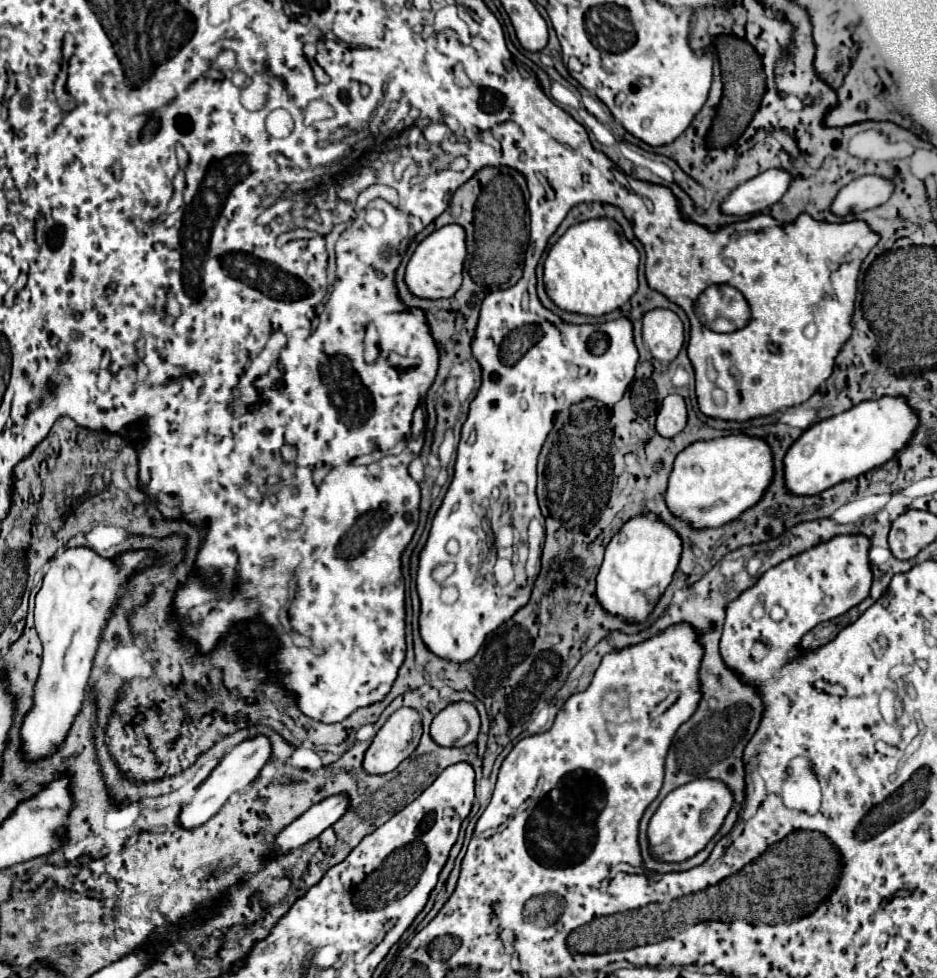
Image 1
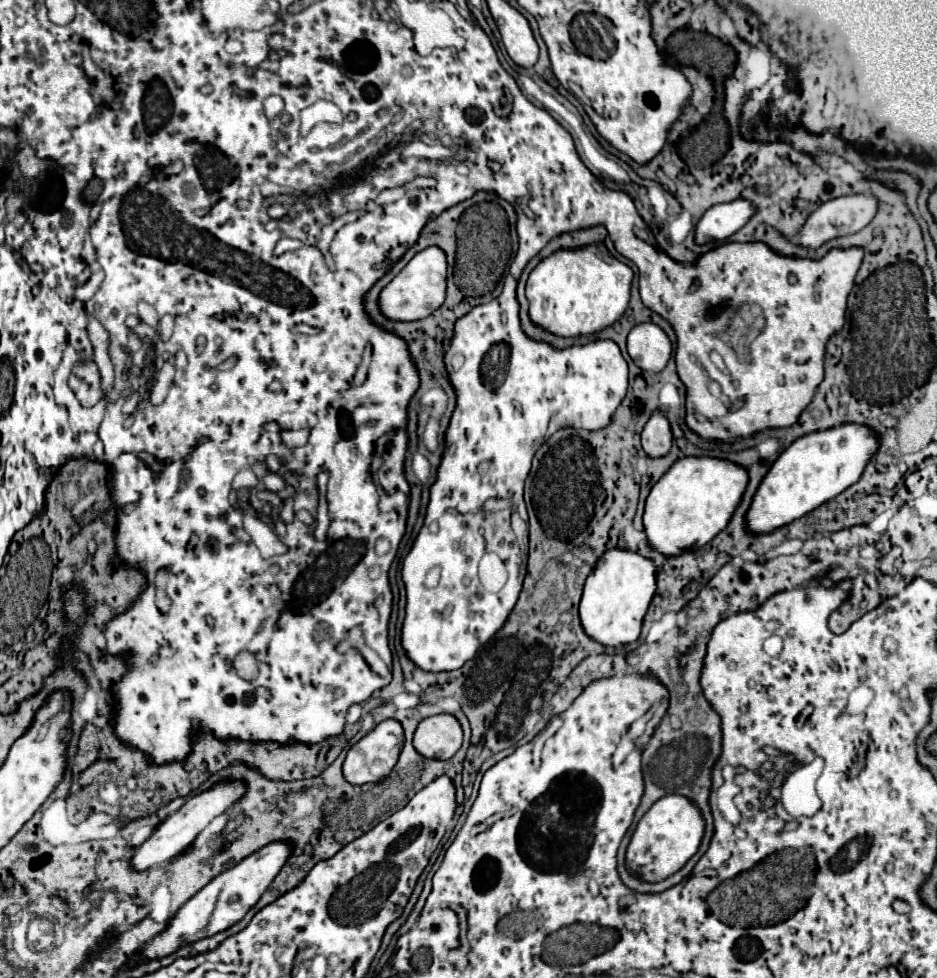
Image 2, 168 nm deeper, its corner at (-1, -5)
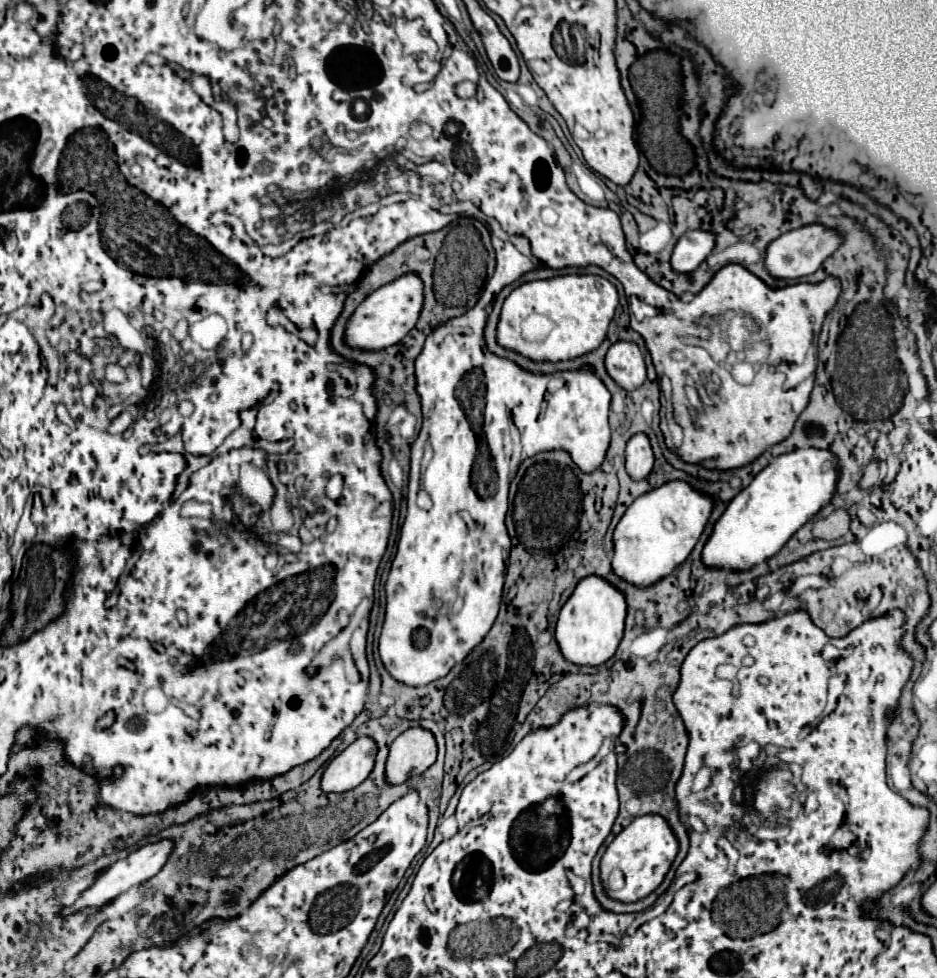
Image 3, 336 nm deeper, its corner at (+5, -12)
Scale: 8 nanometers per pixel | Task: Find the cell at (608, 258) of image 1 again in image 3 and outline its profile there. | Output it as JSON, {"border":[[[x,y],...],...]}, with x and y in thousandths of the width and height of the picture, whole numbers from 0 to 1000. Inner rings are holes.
{"border":[[[596,281],[551,293],[538,308],[531,351],[570,369],[604,369],[634,359],[660,314],[660,296],[640,281]]]}

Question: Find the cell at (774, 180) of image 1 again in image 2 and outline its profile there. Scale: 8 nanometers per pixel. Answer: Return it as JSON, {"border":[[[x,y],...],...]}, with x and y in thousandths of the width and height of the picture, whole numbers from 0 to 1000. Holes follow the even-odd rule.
{"border":[[[783,204],[777,209],[764,209],[743,229],[741,247],[753,249],[758,245],[771,247],[788,237],[805,219],[805,211],[798,204]]]}

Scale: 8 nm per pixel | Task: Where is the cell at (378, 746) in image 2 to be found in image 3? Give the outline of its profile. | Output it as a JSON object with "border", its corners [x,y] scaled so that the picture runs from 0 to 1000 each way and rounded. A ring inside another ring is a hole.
{"border":[[[382,754],[363,772],[359,772],[344,792],[348,811],[367,811],[382,805],[399,786],[403,762],[397,754]]]}

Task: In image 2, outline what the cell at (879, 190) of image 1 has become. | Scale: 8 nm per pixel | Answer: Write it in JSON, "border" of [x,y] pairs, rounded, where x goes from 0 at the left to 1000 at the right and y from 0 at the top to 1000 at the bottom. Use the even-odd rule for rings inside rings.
{"border":[[[928,198],[896,200],[896,202],[892,202],[892,204],[879,207],[879,209],[875,209],[875,211],[862,221],[862,225],[858,227],[858,231],[854,233],[854,237],[852,237],[852,249],[858,252],[858,254],[864,254],[864,256],[871,256],[871,254],[875,254],[877,249],[882,249],[882,247],[888,245],[888,243],[911,239],[911,237],[920,235],[924,229],[928,229],[928,225],[933,223],[935,215],[937,215],[937,207],[935,207],[935,202],[928,200]]]}

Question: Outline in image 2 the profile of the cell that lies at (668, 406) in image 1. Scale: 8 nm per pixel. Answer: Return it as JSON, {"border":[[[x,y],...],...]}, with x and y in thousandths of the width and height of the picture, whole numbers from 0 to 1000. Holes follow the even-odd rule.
{"border":[[[698,421],[696,427],[689,431],[683,444],[683,452],[685,452],[689,466],[694,468],[704,468],[713,464],[717,456],[717,442],[715,442],[713,429],[704,421]]]}

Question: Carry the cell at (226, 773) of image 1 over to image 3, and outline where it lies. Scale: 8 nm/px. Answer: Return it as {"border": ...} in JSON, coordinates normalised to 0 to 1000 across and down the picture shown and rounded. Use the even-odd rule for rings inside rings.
{"border":[[[171,858],[171,860],[166,860],[166,862],[152,864],[149,868],[137,872],[137,876],[126,878],[120,887],[115,887],[113,893],[111,893],[98,907],[94,907],[77,925],[68,927],[64,936],[68,938],[68,936],[75,936],[75,934],[79,934],[79,931],[83,931],[83,929],[90,929],[90,927],[107,927],[107,925],[113,925],[113,923],[122,921],[126,915],[130,915],[130,913],[137,911],[139,907],[149,905],[152,901],[158,901],[160,897],[164,897],[164,895],[175,887],[175,882],[177,882],[179,876],[184,874],[184,870],[186,870],[186,860],[184,860],[184,858]]]}

